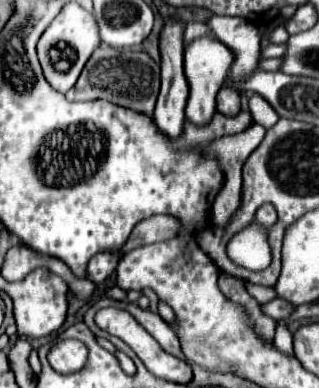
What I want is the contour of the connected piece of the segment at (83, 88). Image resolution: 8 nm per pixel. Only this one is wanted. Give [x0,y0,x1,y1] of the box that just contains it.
[70,46,160,118]

